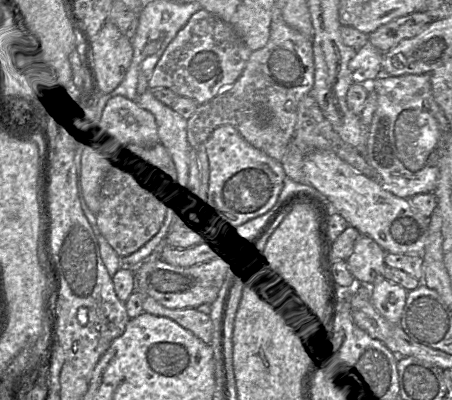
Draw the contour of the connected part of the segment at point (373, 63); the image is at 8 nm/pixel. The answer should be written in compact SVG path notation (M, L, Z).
M369 41L357 50L356 55L349 62L349 70L353 82L371 82L382 73L383 53Z

